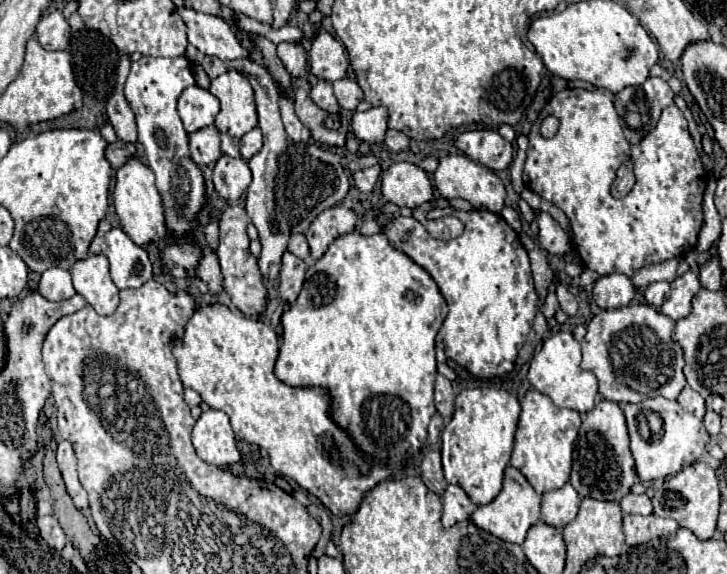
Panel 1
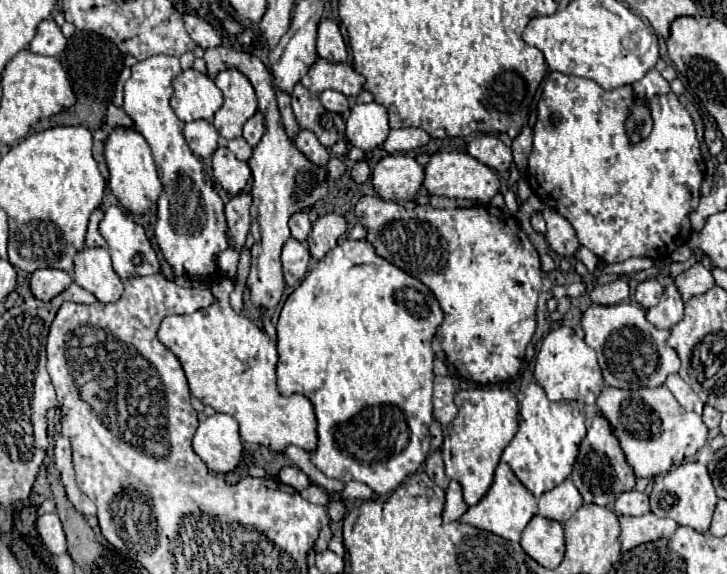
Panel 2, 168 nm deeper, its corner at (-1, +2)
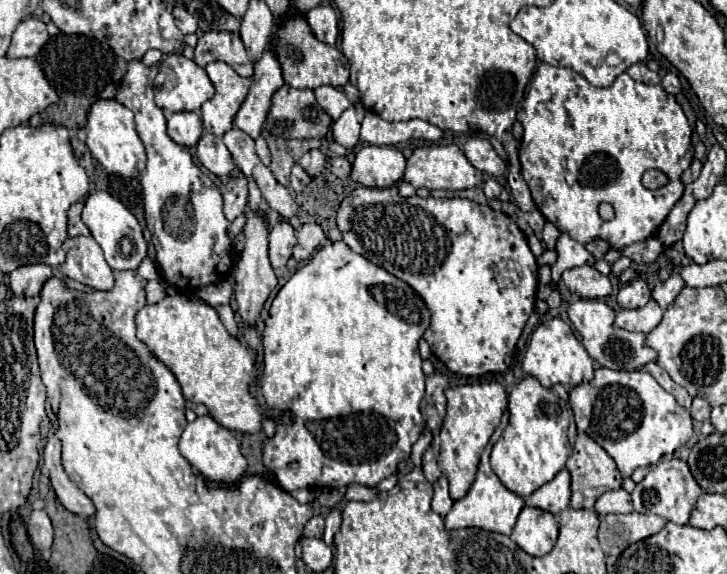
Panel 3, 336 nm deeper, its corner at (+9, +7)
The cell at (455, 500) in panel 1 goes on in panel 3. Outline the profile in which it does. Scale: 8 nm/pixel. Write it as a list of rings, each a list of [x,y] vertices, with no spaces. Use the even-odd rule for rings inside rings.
[[[441,476],[437,482],[435,482],[435,496],[433,496],[433,502],[431,502],[431,510],[439,516],[447,516],[447,512],[451,510],[453,506],[453,500],[449,496],[449,486],[447,486],[447,478]]]

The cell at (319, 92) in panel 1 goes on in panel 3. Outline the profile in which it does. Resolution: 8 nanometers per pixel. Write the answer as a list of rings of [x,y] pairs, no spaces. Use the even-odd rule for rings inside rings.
[[[319,86],[319,88],[315,90],[315,98],[317,98],[319,106],[321,106],[333,120],[337,120],[337,118],[341,116],[341,112],[351,106],[351,102],[347,100],[347,96],[345,96],[341,90],[333,88],[333,86]]]

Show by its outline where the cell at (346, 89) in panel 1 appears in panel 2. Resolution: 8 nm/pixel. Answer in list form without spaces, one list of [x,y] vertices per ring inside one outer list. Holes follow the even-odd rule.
[[[321,57],[315,59],[307,75],[301,79],[301,85],[311,93],[319,95],[325,89],[335,89],[339,93],[347,93],[347,97],[359,95],[363,83],[363,75],[347,63],[331,63]]]

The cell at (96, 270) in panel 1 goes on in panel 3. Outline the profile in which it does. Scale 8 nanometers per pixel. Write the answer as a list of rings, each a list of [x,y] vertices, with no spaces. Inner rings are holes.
[[[67,238],[63,242],[63,250],[67,254],[67,260],[61,264],[61,272],[67,278],[87,284],[95,290],[113,288],[113,272],[103,258],[101,246],[93,238]]]

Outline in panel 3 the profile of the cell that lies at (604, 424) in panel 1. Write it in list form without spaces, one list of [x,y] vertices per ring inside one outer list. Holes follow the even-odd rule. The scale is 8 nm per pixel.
[[[585,432],[577,436],[577,442],[573,446],[573,454],[567,460],[567,470],[571,474],[571,506],[573,508],[593,508],[597,502],[597,496],[601,496],[607,490],[621,488],[621,472],[617,470],[615,460]]]

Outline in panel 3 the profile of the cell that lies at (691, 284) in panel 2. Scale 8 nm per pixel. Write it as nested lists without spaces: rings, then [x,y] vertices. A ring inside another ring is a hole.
[[[677,268],[671,270],[669,278],[665,282],[657,282],[655,288],[653,288],[653,298],[659,302],[661,308],[667,308],[675,298],[677,294],[685,288],[685,282],[681,280],[681,274]]]

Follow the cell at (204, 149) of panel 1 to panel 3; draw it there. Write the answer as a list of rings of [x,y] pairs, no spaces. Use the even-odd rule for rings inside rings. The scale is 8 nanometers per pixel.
[[[179,112],[171,114],[167,120],[167,132],[169,136],[181,144],[181,146],[197,146],[203,128],[201,128],[201,118],[195,112]]]

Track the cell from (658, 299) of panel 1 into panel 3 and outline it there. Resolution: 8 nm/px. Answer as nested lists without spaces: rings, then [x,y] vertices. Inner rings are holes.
[[[635,278],[623,284],[617,294],[617,302],[621,308],[641,308],[647,304],[649,298],[651,298],[651,290],[643,278]]]

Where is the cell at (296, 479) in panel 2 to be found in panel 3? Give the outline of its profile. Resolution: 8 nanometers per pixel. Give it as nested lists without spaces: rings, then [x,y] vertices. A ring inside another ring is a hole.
[[[343,240],[341,242],[329,242],[325,244],[303,268],[299,268],[289,282],[279,290],[275,296],[269,318],[265,320],[263,330],[263,354],[265,354],[265,366],[263,366],[263,378],[261,378],[261,392],[265,398],[265,404],[273,414],[289,412],[293,416],[291,426],[283,426],[277,422],[277,434],[273,440],[265,440],[263,444],[263,464],[275,474],[281,488],[287,492],[293,492],[297,488],[313,488],[313,486],[349,486],[349,484],[361,484],[367,488],[375,488],[383,478],[397,472],[399,462],[409,458],[411,446],[417,442],[421,430],[425,428],[423,416],[419,412],[421,398],[425,396],[425,374],[421,370],[421,356],[417,342],[423,336],[423,332],[429,326],[429,310],[423,302],[423,298],[403,280],[395,278],[393,274],[385,272],[385,268],[375,266],[373,262],[365,260],[363,256],[357,256]]]

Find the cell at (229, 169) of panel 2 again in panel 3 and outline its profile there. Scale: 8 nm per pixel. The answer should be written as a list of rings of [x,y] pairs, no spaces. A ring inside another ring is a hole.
[[[213,134],[201,136],[197,144],[197,158],[217,178],[227,178],[235,170],[233,158],[229,156],[229,150],[225,148],[223,140]]]

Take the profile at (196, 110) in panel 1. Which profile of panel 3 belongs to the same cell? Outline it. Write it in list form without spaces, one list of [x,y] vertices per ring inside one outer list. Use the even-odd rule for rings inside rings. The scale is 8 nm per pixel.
[[[167,54],[161,60],[159,74],[155,78],[155,104],[167,114],[173,112],[197,112],[203,102],[213,98],[213,84],[207,72],[197,66],[193,60],[187,60],[183,54]]]

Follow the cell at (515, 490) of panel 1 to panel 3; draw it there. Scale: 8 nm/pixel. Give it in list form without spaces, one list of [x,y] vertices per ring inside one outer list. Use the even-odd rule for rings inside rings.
[[[505,410],[501,417],[500,424],[491,436],[488,445],[485,448],[485,452],[481,454],[481,464],[479,464],[479,470],[477,470],[477,478],[471,486],[471,490],[467,492],[465,498],[457,500],[451,508],[451,512],[445,516],[445,528],[447,530],[453,530],[453,528],[483,528],[483,530],[489,530],[489,532],[499,532],[499,534],[511,534],[513,526],[515,526],[515,520],[521,512],[521,508],[525,506],[523,498],[515,492],[511,492],[509,488],[503,486],[503,482],[497,478],[497,474],[491,470],[490,453],[493,444],[500,438],[503,430],[507,426],[509,421],[509,411]]]

